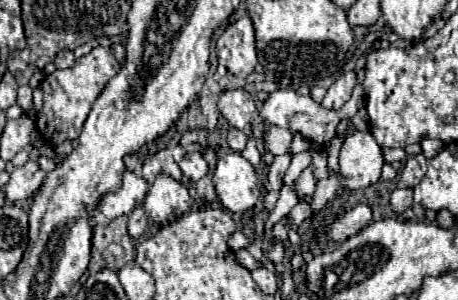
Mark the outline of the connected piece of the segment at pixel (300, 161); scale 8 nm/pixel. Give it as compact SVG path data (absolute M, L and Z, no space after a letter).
M301 152L292 157L291 163L285 176L283 183L285 185L291 185L301 175L304 169L306 169L311 163L311 156L307 152Z

